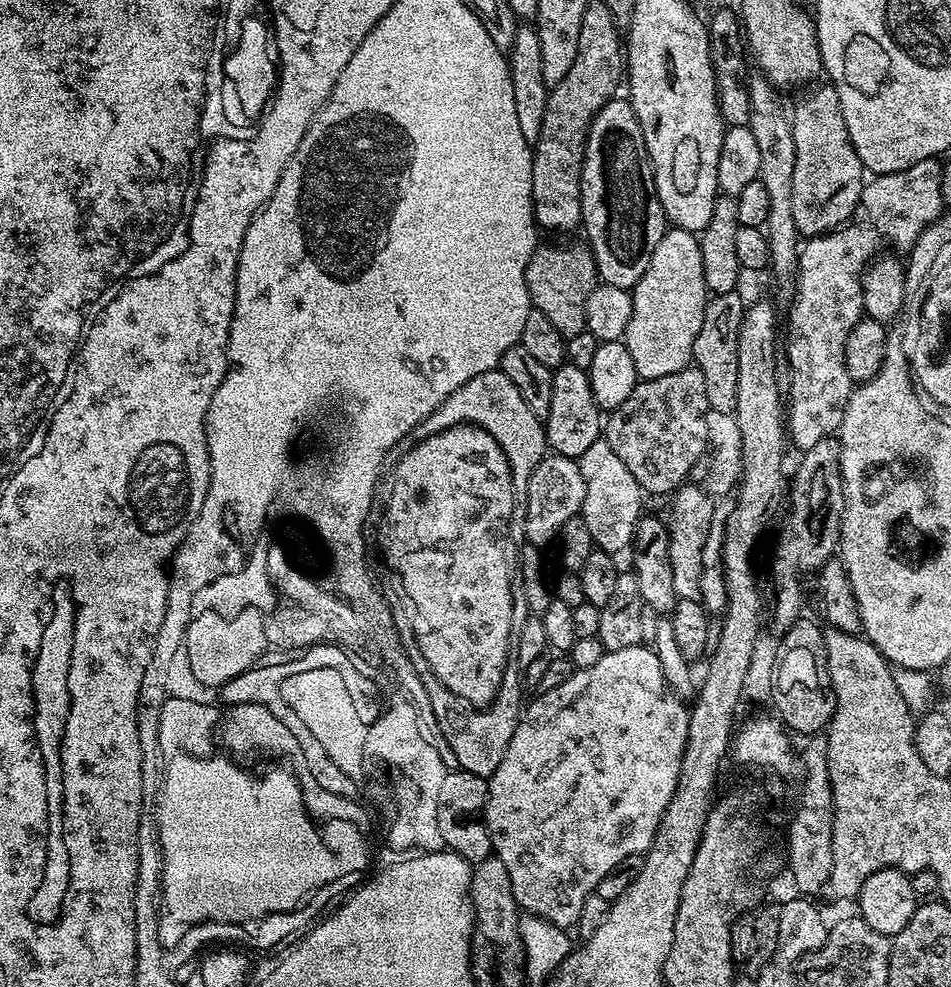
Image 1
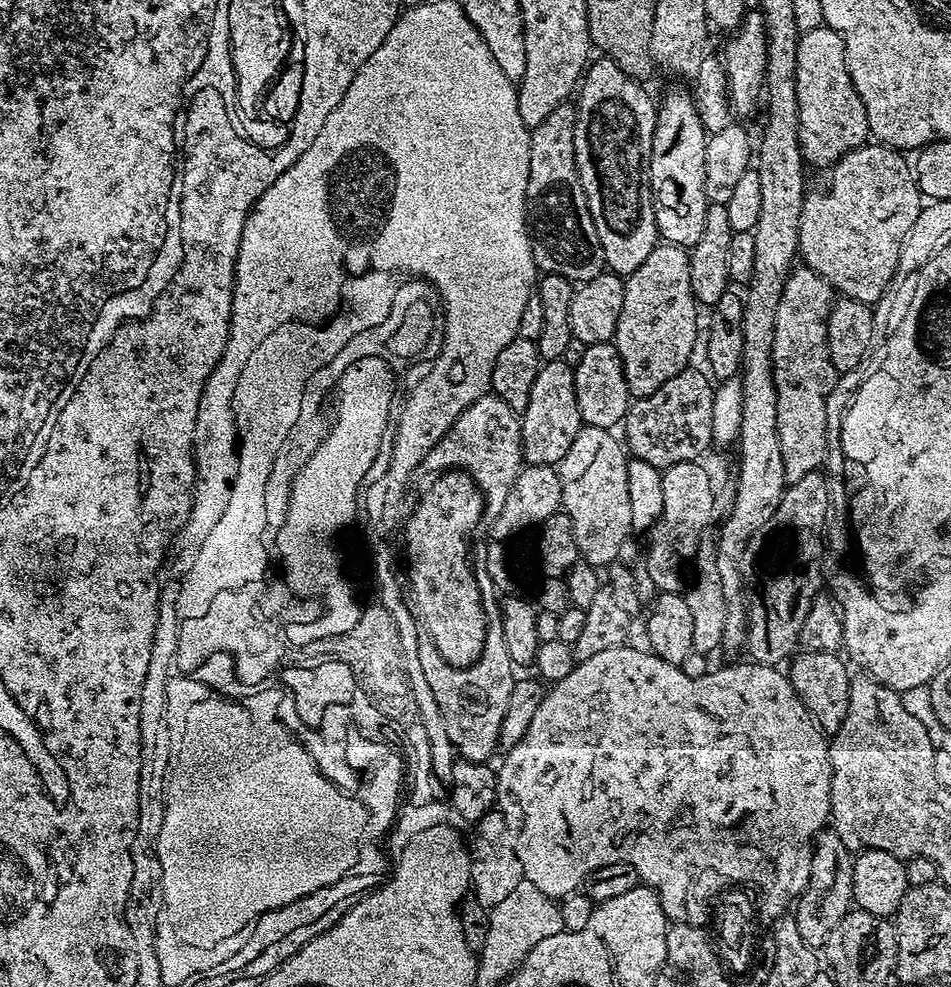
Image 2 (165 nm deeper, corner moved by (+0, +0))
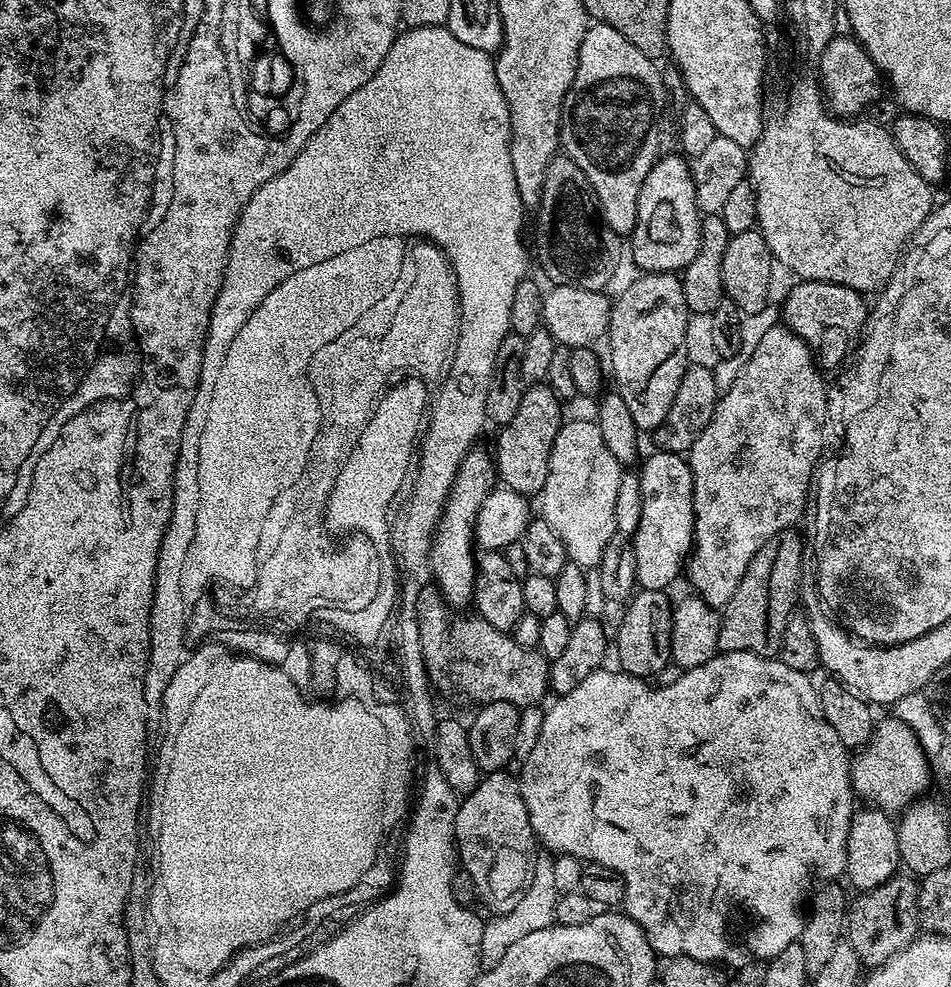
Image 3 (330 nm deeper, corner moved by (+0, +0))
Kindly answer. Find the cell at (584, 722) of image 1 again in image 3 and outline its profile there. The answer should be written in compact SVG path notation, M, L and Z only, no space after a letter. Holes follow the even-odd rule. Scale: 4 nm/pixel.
M720 652L714 658L710 658L710 662L706 662L697 668L689 668L679 673L680 677L673 682L669 688L651 688L647 679L639 676L631 676L628 672L613 670L611 672L608 666L601 666L595 672L590 673L586 678L582 678L582 682L578 686L574 686L574 690L570 690L570 694L565 696L556 696L553 704L549 706L548 713L544 716L544 721L540 724L540 729L536 732L536 741L532 744L532 749L528 752L528 757L524 760L524 765L518 771L518 779L520 789L522 790L522 798L526 802L526 810L528 817L532 823L532 835L549 853L557 854L561 852L564 856L577 856L580 862L591 862L593 864L601 864L610 870L614 870L624 880L624 903L623 907L629 913L634 914L634 918L640 923L640 929L648 935L650 946L657 954L664 958L675 958L677 956L685 956L686 958L694 958L701 960L704 964L712 964L720 960L732 948L732 915L735 914L736 908L744 911L744 916L748 919L748 929L744 932L744 944L749 948L753 957L759 958L765 962L772 957L782 954L782 950L786 950L786 946L797 943L804 929L804 921L806 919L806 905L810 900L810 888L808 892L808 875L816 872L819 868L824 868L824 880L828 882L835 881L837 878L845 875L844 863L846 862L846 838L850 830L850 822L854 811L854 793L852 790L852 770L850 767L850 752L845 748L842 738L838 738L838 734L834 734L834 726L830 726L830 722L826 722L826 718L822 714L822 706L820 705L820 693L817 685L812 685L813 677L806 672L798 670L790 670L790 666L783 664L780 659L771 656L759 656L758 654L750 654L749 652Z

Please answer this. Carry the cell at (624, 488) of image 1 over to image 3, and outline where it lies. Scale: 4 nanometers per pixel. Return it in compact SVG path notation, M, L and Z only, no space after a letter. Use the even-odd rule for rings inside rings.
M595 419L571 420L560 425L558 438L554 438L546 486L538 494L539 515L562 538L569 561L591 570L599 565L606 542L616 535L614 502L618 498L622 465L610 454L610 446L606 446Z

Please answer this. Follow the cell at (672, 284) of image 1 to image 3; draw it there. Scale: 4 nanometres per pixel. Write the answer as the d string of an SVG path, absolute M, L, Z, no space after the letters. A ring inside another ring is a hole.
M646 272L637 275L637 280L621 294L615 297L606 341L608 340L608 356L610 376L616 379L615 391L622 394L622 399L634 417L636 427L641 433L651 433L670 414L670 406L678 394L678 386L682 382L685 370L690 366L688 360L688 320L690 313L686 306L686 298L682 294L682 279L671 272Z

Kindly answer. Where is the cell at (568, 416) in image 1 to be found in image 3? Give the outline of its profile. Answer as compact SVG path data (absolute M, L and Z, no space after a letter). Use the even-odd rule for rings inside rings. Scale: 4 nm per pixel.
M547 383L525 387L522 402L518 402L518 414L497 431L500 433L496 436L494 459L496 474L503 487L532 498L546 486L554 438L558 438L560 425L566 420L560 404L561 397Z

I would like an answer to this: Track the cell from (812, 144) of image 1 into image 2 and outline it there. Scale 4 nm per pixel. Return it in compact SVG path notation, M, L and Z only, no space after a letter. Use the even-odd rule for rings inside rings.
M821 26L809 32L801 32L796 59L796 89L798 90L798 138L805 165L817 164L818 167L827 169L837 164L850 150L861 148L869 139L866 106L862 106L862 98L858 98L858 90L854 90L854 82L850 78L846 62L844 43L833 28Z

